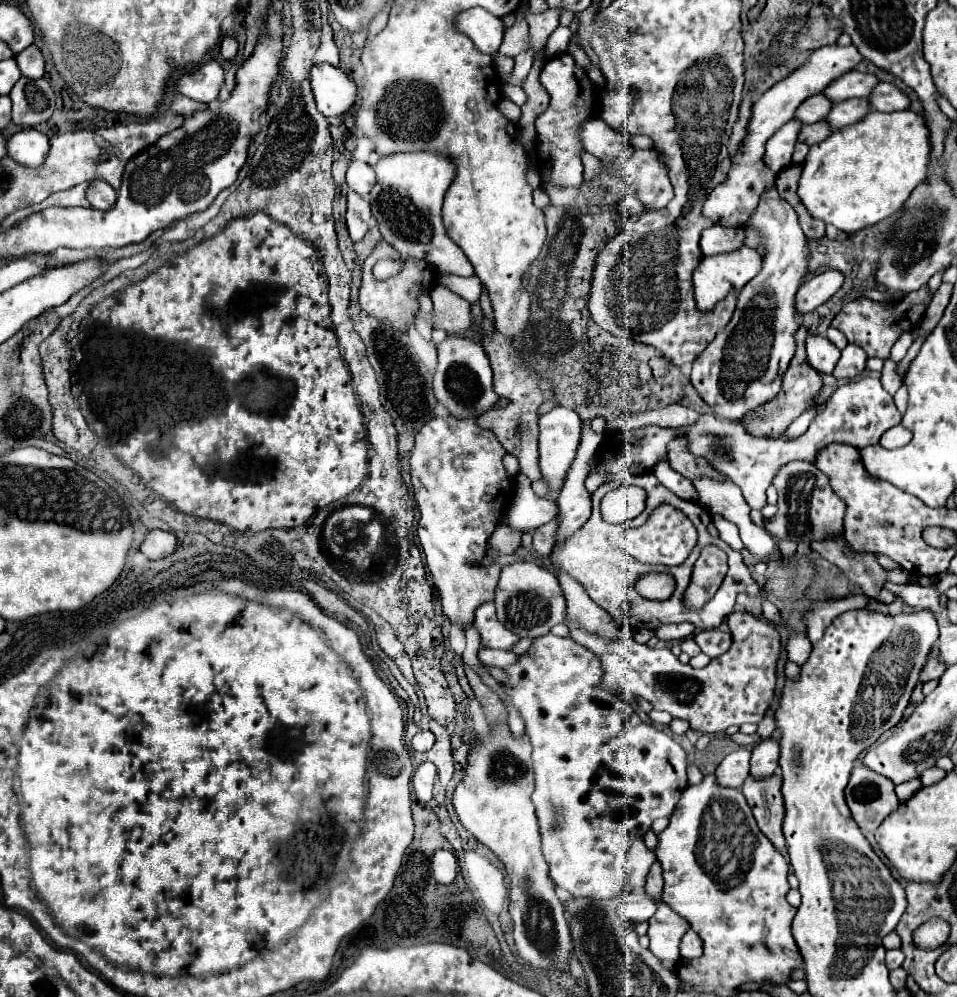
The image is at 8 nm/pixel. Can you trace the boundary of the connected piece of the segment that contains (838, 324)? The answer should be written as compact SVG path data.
M926 286L916 290L916 292L910 292L906 294L904 300L900 300L896 306L894 304L888 304L888 306L882 306L882 304L876 304L872 300L866 300L866 298L856 298L852 302L848 302L838 314L836 318L832 320L832 326L836 330L840 330L850 344L856 344L856 346L862 346L866 350L868 356L876 356L876 358L882 358L886 360L890 356L890 348L894 346L896 338L904 332L904 330L912 330L918 326L918 322L922 320L926 308L930 304L930 296L928 296L928 290Z

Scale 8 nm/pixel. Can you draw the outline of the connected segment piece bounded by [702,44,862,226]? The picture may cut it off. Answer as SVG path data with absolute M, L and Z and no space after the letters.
M830 44L830 46L814 50L810 62L804 64L804 68L792 72L788 78L784 78L782 82L772 86L768 92L764 92L760 96L760 100L752 106L752 116L750 116L750 122L746 128L746 136L738 150L740 154L734 154L730 158L728 176L720 186L716 186L712 190L712 194L704 202L702 214L718 226L744 226L750 220L750 216L754 214L754 210L758 208L762 194L776 186L776 174L764 164L764 158L762 158L764 150L766 150L766 140L772 134L776 134L780 130L780 126L784 126L788 120L792 120L796 108L806 98L822 92L832 80L836 80L836 76L850 72L860 60L862 60L862 56L856 50L856 46Z

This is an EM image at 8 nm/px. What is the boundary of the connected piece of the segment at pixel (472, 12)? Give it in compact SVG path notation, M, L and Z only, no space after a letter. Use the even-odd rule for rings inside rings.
M470 8L456 18L456 28L466 34L484 54L496 54L502 44L502 20L482 8Z

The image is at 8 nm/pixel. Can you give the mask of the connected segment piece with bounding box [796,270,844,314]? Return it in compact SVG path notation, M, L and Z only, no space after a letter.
M826 270L816 278L804 282L796 292L796 314L812 312L816 306L824 304L844 282L842 272Z

